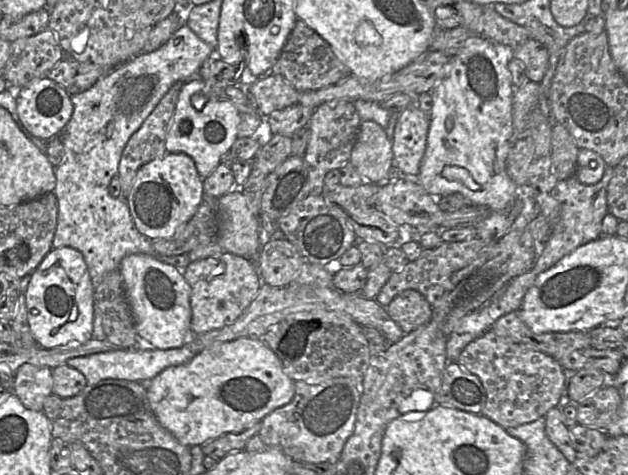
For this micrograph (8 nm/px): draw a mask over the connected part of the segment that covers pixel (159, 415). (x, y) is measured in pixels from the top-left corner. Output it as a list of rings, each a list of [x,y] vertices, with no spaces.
[[[238,338],[214,343],[188,363],[171,366],[146,383],[147,398],[156,419],[181,444],[203,445],[227,433],[239,433],[261,421],[267,414],[288,404],[294,397],[294,381],[285,373],[277,355],[262,339]]]

